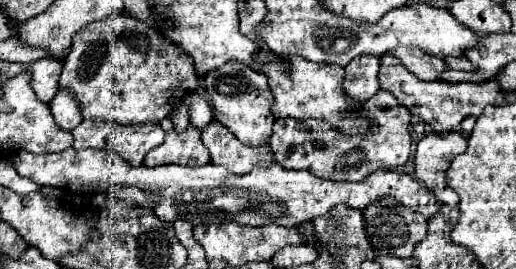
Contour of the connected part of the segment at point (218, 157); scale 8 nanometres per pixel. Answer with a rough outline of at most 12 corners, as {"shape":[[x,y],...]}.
{"shape":[[216,120],[202,142],[214,164],[236,174],[274,160],[268,144],[240,144]]}

